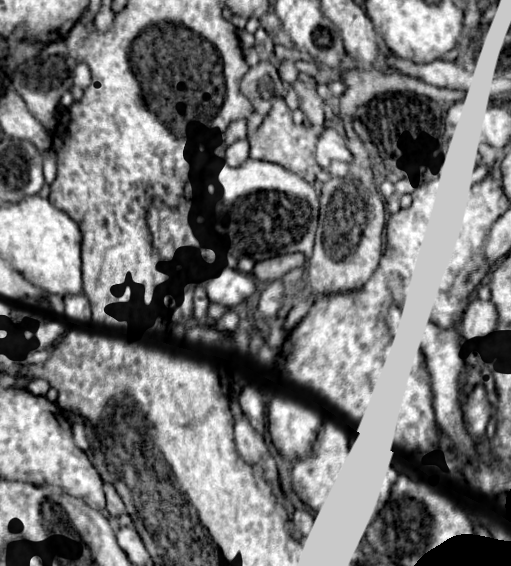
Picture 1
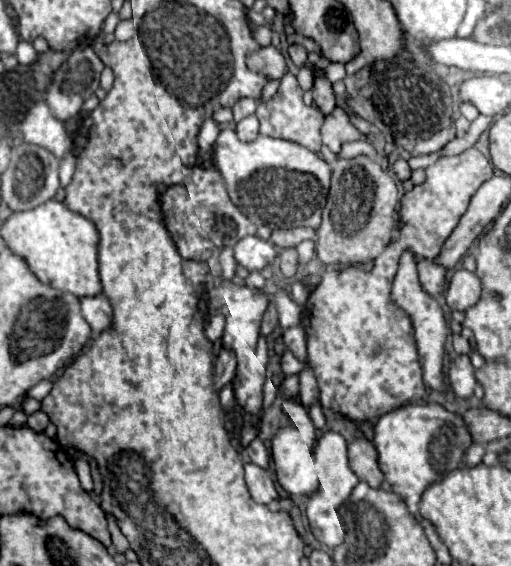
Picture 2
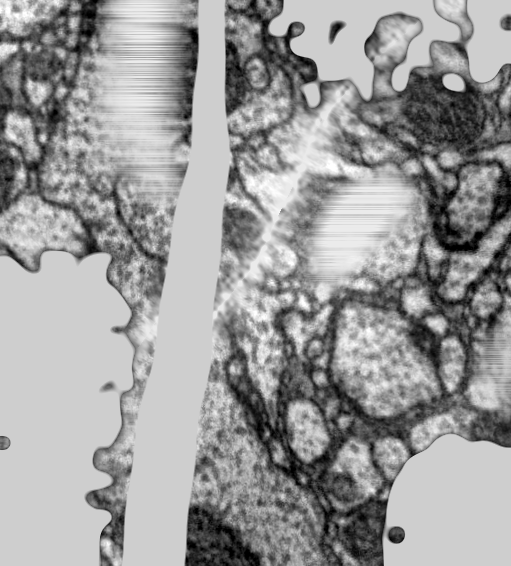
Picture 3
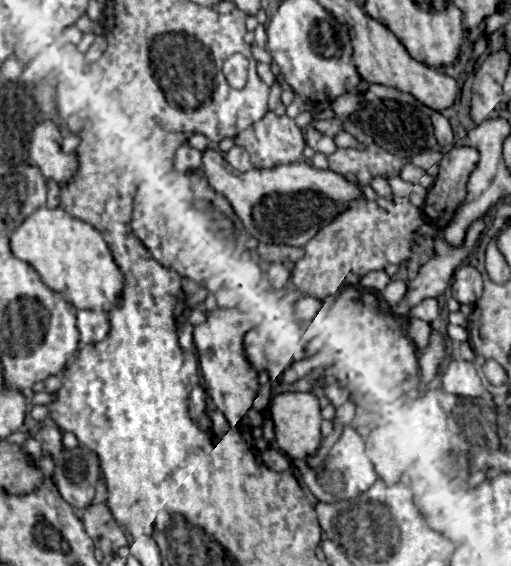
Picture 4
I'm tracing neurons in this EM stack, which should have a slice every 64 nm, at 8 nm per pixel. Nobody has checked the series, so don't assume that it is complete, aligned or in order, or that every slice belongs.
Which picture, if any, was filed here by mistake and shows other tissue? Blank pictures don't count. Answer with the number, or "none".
none

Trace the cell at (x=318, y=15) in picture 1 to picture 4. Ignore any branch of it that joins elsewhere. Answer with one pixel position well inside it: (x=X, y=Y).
(x=313, y=49)

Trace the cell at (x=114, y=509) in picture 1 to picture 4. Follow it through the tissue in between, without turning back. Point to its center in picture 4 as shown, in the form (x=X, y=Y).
(x=104, y=531)

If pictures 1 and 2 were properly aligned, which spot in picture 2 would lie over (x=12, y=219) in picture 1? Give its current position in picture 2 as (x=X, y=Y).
(x=25, y=223)

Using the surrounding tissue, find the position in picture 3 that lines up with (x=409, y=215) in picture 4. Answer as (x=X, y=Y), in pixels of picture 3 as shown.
(x=427, y=228)

